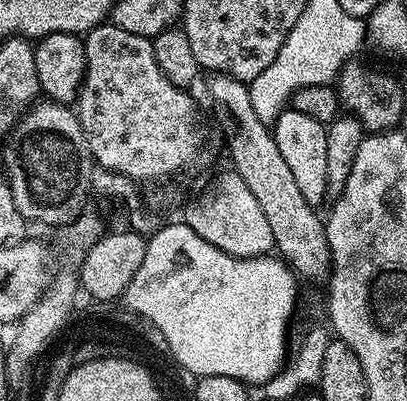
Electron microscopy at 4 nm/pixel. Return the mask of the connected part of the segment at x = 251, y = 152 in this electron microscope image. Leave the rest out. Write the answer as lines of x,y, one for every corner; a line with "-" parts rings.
215,73
209,78
206,89
210,92
210,97
218,105
226,108
228,116
234,120
234,130
230,133
230,161
232,169
244,179
244,185
252,191
253,198
260,203
261,210
264,211
265,218
268,219
269,226
272,227
272,239
277,256
285,261
295,274
303,282
322,281
329,282
330,279
330,248
328,247
328,235
326,234
325,220
317,217
315,206
309,205
300,195
300,187
296,187
296,179
288,167
288,162
284,160
284,155
280,155
280,147
276,147
276,139
267,125
260,123
256,116
256,111
252,111
252,99
250,98
250,86
245,81
237,81
223,73

